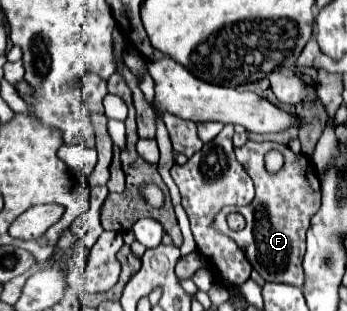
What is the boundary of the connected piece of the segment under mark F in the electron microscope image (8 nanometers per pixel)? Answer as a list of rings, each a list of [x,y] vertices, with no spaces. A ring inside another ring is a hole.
[[[247,141],[243,147],[235,149],[237,161],[245,167],[249,177],[255,185],[255,199],[251,205],[245,207],[223,207],[217,215],[213,225],[231,237],[251,261],[251,267],[265,279],[275,283],[287,283],[301,287],[303,285],[303,255],[305,255],[305,233],[309,229],[311,217],[319,211],[321,205],[321,189],[319,177],[313,161],[303,153],[293,153],[283,143],[273,141]],[[269,149],[279,149],[285,155],[285,165],[279,173],[267,173],[263,157]],[[237,211],[245,217],[247,227],[243,231],[231,231],[227,227],[225,217]]]

